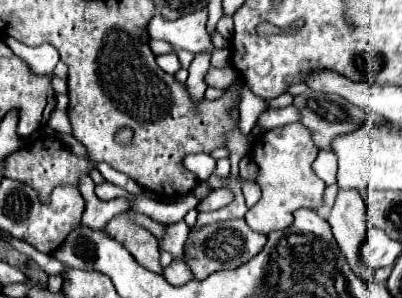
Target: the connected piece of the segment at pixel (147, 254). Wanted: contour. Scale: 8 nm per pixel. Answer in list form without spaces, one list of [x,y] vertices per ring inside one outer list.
[[[115,217],[111,223],[115,223],[113,227],[107,225],[107,231],[111,233],[111,237],[119,239],[119,243],[123,243],[127,247],[127,251],[143,267],[147,267],[155,273],[163,273],[163,265],[159,263],[157,239],[149,229],[137,225],[131,217]]]

